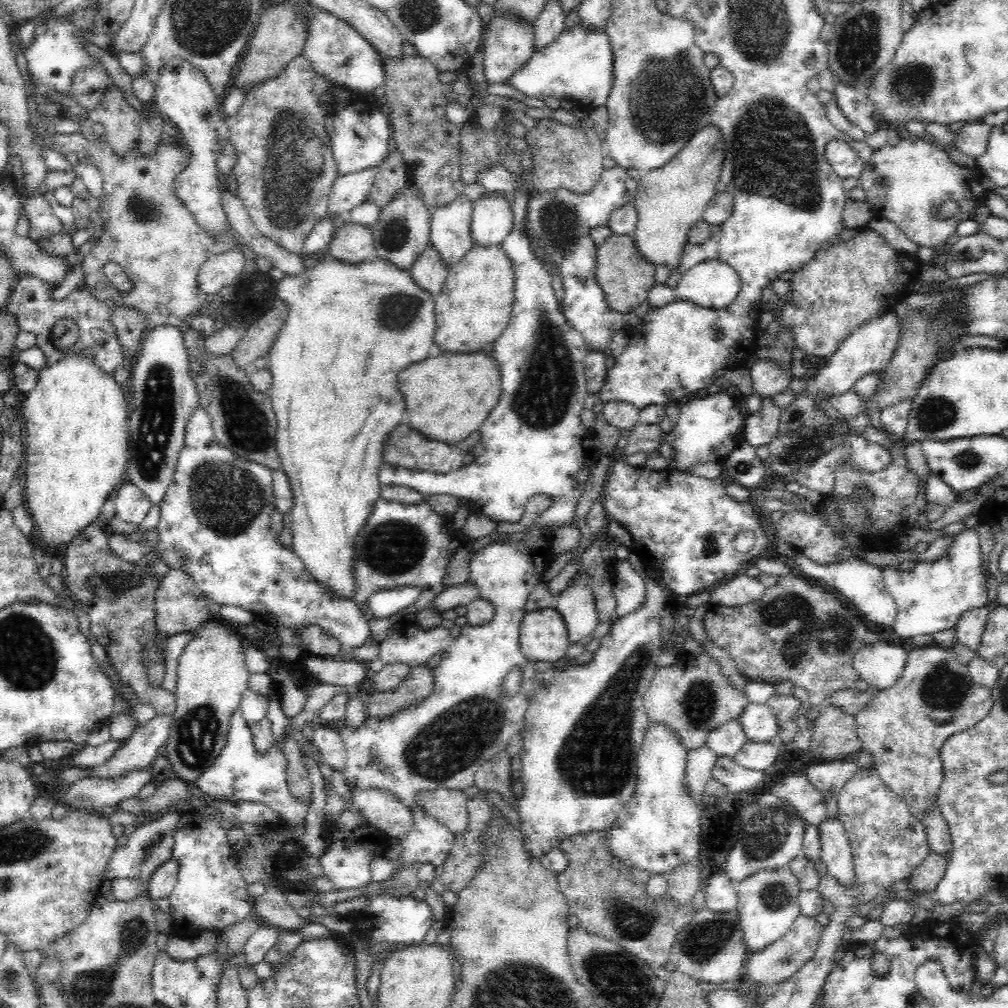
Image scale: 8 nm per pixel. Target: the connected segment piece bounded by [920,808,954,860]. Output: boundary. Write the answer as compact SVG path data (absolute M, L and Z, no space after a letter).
M936 808L936 810L930 812L928 816L924 816L920 822L922 822L924 828L926 828L928 844L930 844L932 854L938 854L938 856L944 856L946 860L950 860L952 854L954 854L954 842L952 842L948 824L946 824L942 812Z

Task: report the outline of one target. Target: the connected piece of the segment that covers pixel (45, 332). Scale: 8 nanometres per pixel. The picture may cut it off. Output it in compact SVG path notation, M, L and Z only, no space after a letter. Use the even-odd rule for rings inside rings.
M22 274L22 278L18 280L18 284L12 290L12 296L8 300L6 312L10 312L16 318L20 330L36 334L38 348L42 348L42 352L44 352L44 356L48 360L46 364L58 362L60 358L64 358L70 352L74 352L74 354L88 354L90 358L94 358L98 368L102 368L104 372L114 374L114 370L122 364L122 348L120 348L116 330L114 330L114 326L110 322L110 312L112 312L112 308L116 308L116 304L102 302L102 300L94 298L88 290L74 290L66 300L52 300L52 290L54 288L56 286L44 284L42 280L38 280L32 274ZM64 318L74 320L76 326L78 326L76 344L70 346L70 348L52 346L52 340L50 340L52 328L56 326L56 322L60 322Z

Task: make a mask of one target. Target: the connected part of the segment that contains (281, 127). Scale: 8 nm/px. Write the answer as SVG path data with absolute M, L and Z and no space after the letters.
M300 54L280 78L250 90L240 110L226 120L230 144L236 150L236 164L230 170L230 176L238 184L236 196L240 198L242 208L248 212L252 224L262 232L262 236L274 240L280 244L280 248L298 256L304 252L304 242L312 228L328 218L328 198L336 180L340 178L332 154L332 140L326 134L326 122L320 114L316 114L318 96L330 94L332 90L332 84L318 78L310 68L308 58Z

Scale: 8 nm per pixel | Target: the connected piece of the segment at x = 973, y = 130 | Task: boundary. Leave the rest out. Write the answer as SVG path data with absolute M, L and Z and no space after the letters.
M982 120L976 124L968 124L960 134L958 134L958 146L956 150L978 160L984 158L990 150L990 138L992 138L994 126L984 124Z

